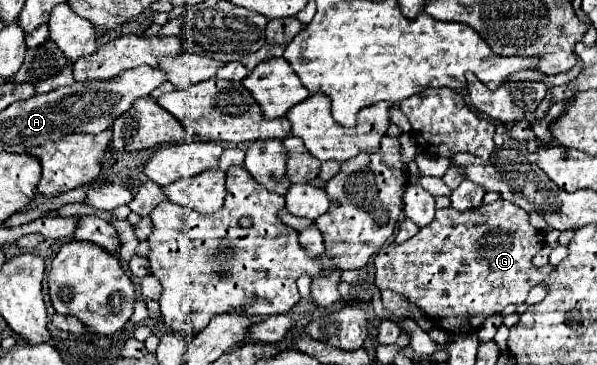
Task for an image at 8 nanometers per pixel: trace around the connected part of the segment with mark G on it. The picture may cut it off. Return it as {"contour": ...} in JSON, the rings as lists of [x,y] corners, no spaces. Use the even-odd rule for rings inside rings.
{"contour":[[[499,199],[474,211],[458,213],[454,209],[438,209],[436,219],[422,227],[420,233],[406,243],[390,243],[374,259],[378,289],[392,289],[422,309],[434,327],[442,327],[454,335],[474,333],[486,317],[500,313],[510,303],[524,303],[528,291],[538,285],[554,267],[534,267],[532,257],[544,247],[544,233],[534,229],[529,214],[520,207]]]}

